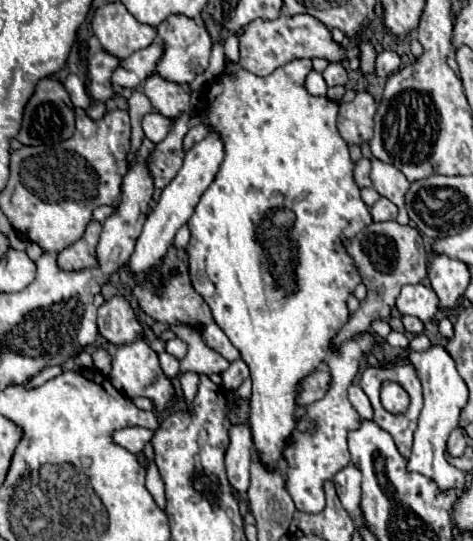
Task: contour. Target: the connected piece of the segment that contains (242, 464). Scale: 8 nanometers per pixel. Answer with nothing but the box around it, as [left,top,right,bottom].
[225,425,253,493]

